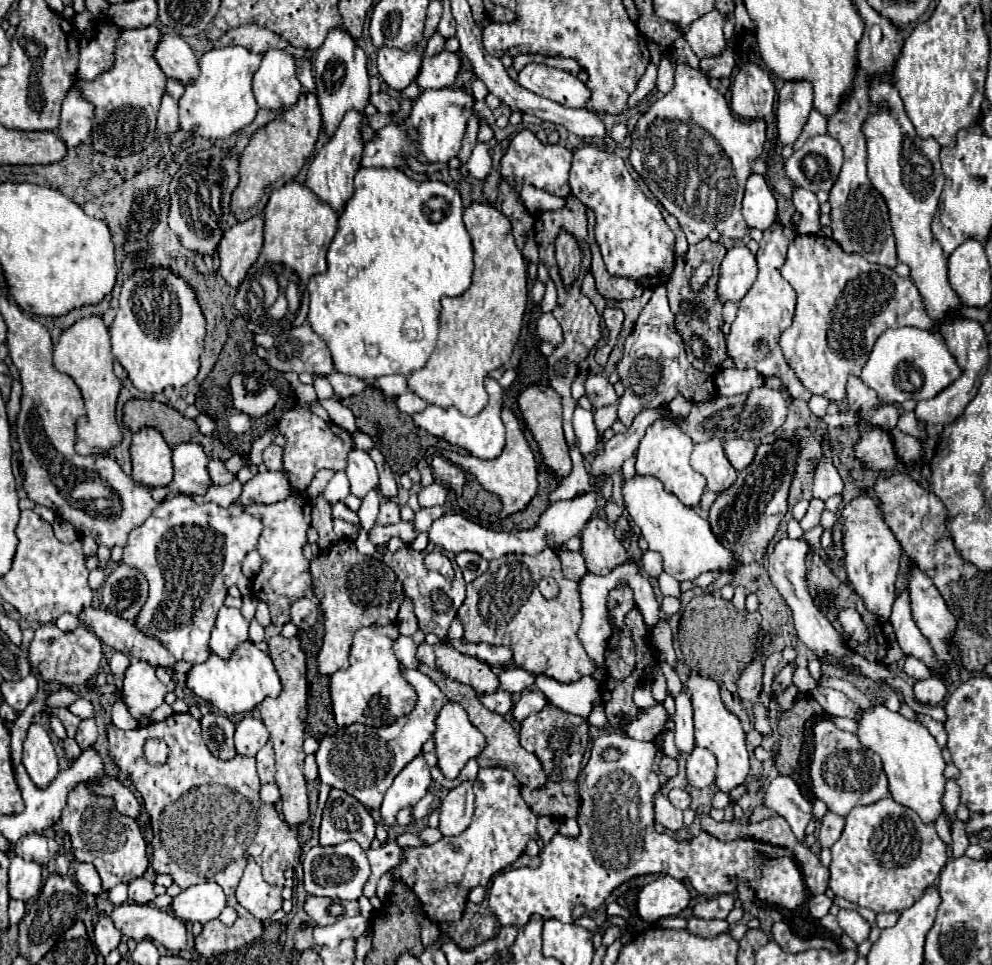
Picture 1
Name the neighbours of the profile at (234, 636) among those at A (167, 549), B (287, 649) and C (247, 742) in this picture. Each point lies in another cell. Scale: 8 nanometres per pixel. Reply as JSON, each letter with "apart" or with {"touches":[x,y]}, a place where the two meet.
{"A":{"touches":[213,628]},"B":"apart","C":"apart"}

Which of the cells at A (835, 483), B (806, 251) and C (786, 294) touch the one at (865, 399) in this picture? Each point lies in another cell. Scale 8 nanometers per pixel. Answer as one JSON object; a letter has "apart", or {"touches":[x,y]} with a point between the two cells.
{"A":"apart","B":{"touches":[846,383]},"C":"apart"}

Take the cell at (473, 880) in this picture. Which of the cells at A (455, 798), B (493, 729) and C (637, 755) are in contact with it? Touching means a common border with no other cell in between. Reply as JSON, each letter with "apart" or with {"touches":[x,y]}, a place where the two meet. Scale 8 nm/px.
{"A":{"touches":[471,818]},"B":{"touches":[505,769]},"C":{"touches":[494,876]}}

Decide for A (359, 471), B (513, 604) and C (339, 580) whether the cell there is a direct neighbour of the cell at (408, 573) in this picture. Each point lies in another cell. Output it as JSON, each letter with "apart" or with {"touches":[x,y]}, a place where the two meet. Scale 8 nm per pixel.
{"A":"apart","B":{"touches":[463,600]},"C":{"touches":[395,574]}}

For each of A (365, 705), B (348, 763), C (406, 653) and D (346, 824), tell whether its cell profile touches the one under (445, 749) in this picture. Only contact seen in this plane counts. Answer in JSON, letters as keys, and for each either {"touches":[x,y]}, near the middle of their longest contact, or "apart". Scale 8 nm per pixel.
{"A":"apart","B":{"touches":[435,719]},"C":"apart","D":"apart"}

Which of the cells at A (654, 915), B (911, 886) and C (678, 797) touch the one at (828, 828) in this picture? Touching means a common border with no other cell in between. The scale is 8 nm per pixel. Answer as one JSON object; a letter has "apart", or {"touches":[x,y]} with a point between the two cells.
{"A":"apart","B":{"touches":[841,832]},"C":"apart"}

